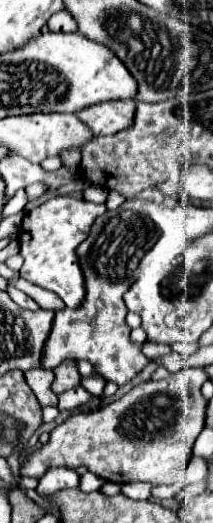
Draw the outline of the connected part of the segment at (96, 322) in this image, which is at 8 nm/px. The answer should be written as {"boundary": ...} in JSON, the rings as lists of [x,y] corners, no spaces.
{"boundary":[[[128,199],[116,211],[106,211],[94,221],[90,235],[78,247],[80,265],[86,279],[86,299],[78,309],[66,307],[56,311],[54,325],[44,349],[44,369],[54,369],[66,359],[84,359],[94,365],[98,375],[120,387],[132,381],[150,363],[150,359],[140,353],[140,345],[128,339],[130,329],[124,323],[128,309],[122,295],[134,283],[142,257],[158,241],[162,233],[158,221],[166,215],[166,211],[168,209],[164,205],[156,205],[152,201]]]}

